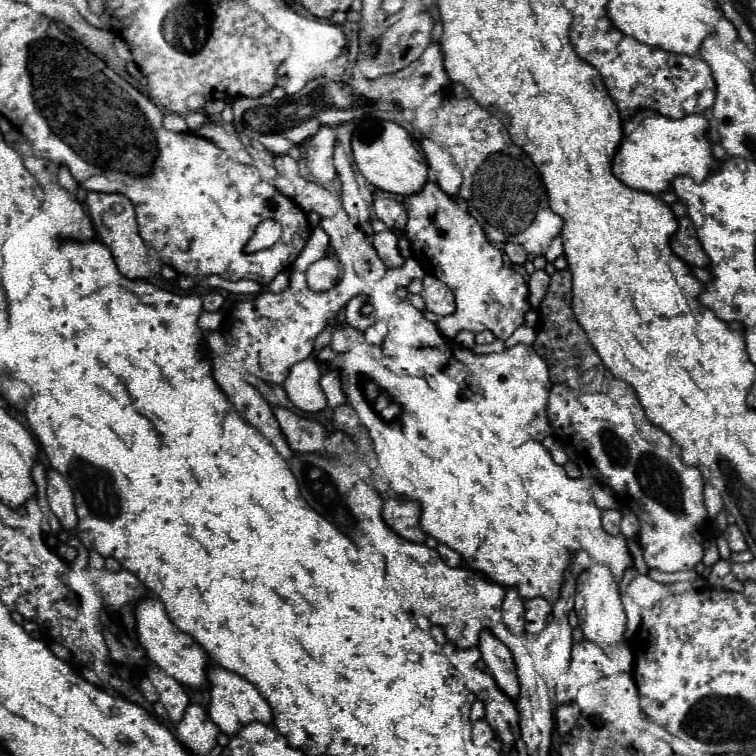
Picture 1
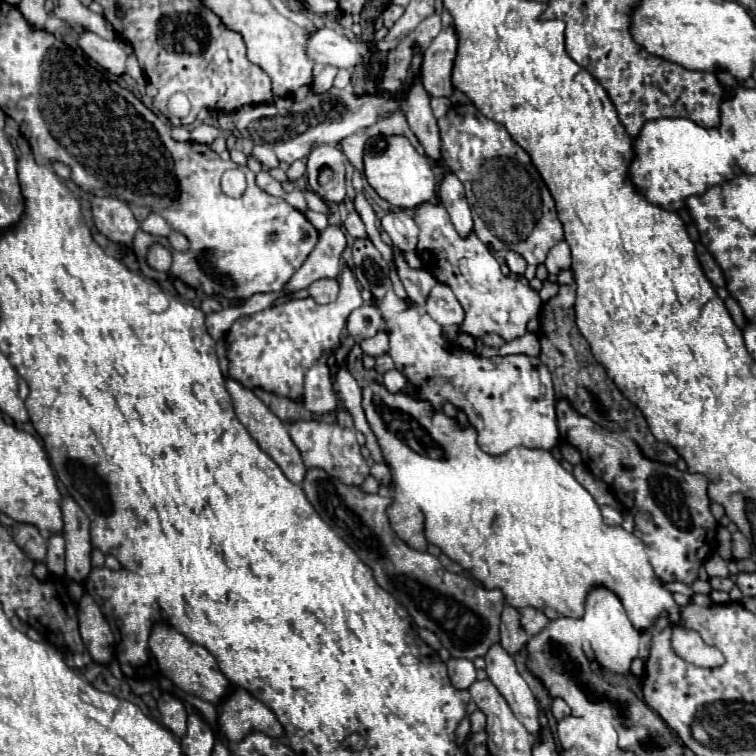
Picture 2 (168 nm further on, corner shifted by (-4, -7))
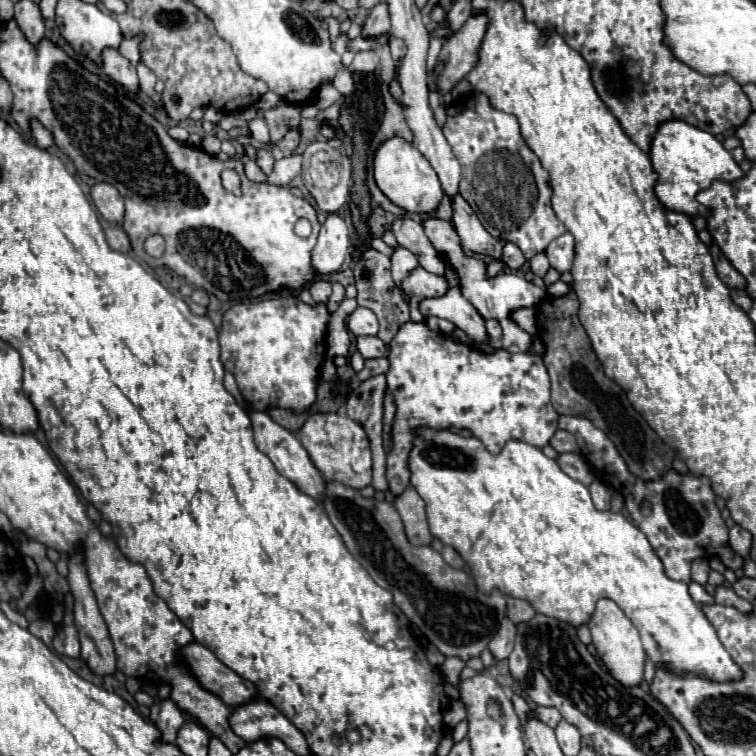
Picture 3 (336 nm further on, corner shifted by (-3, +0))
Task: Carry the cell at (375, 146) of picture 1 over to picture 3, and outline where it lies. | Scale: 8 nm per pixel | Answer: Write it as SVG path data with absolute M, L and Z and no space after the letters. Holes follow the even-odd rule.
M392 137L386 143L380 145L374 157L374 179L380 191L400 209L408 213L434 213L444 197L444 191L440 187L438 175L432 169L432 165L426 161L426 157L408 141L400 137Z

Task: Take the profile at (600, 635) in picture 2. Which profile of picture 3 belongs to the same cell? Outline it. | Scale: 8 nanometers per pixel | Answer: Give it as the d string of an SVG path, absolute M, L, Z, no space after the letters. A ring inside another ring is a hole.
M600 599L596 611L588 623L592 633L592 643L598 651L598 657L610 671L614 679L618 679L624 687L636 687L644 679L644 647L640 641L638 629L632 621L622 613L622 609L612 599Z

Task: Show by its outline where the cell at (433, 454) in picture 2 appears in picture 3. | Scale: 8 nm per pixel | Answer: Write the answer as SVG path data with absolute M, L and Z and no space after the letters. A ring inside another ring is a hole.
M422 427L416 431L410 471L412 487L426 501L430 533L462 555L472 571L476 587L484 595L490 595L492 589L504 589L504 595L528 601L536 613L570 623L572 627L586 625L598 599L608 597L636 625L656 669L662 667L676 675L694 673L718 683L742 679L742 669L720 643L702 607L692 601L688 585L664 575L664 567L654 555L646 535L624 515L598 511L592 505L588 487L570 479L558 463L546 457L538 447L512 439L498 455L492 455L476 437Z

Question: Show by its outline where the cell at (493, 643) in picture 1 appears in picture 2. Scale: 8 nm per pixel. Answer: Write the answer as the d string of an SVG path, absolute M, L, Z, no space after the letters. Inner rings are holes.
M491 646L485 656L485 664L487 664L485 672L489 682L497 686L497 692L505 698L515 718L537 738L539 708L529 684L519 674L513 656L501 646Z

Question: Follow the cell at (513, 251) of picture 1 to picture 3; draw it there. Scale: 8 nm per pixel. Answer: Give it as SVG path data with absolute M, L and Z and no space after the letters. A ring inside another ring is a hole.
M506 243L506 245L504 245L502 263L504 263L504 265L508 265L512 271L518 271L518 269L526 263L526 257L522 255L522 251L520 251L514 243Z

